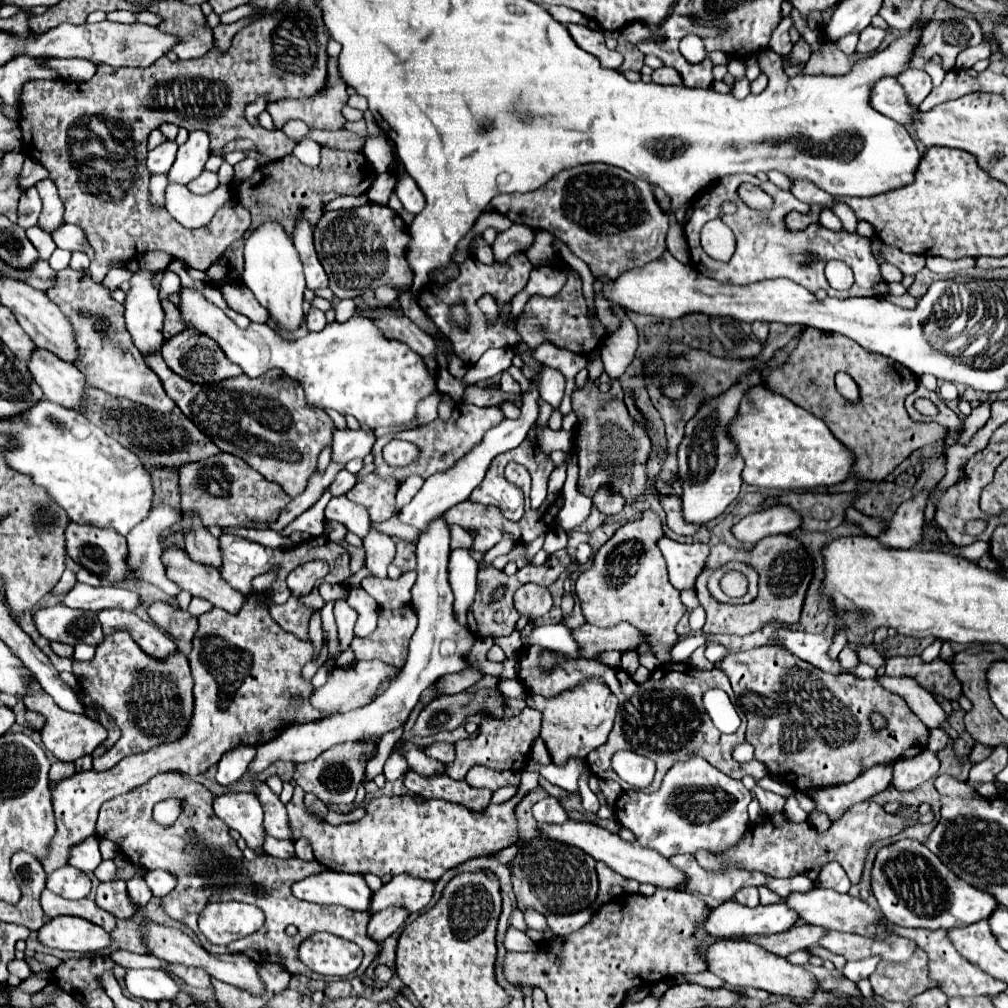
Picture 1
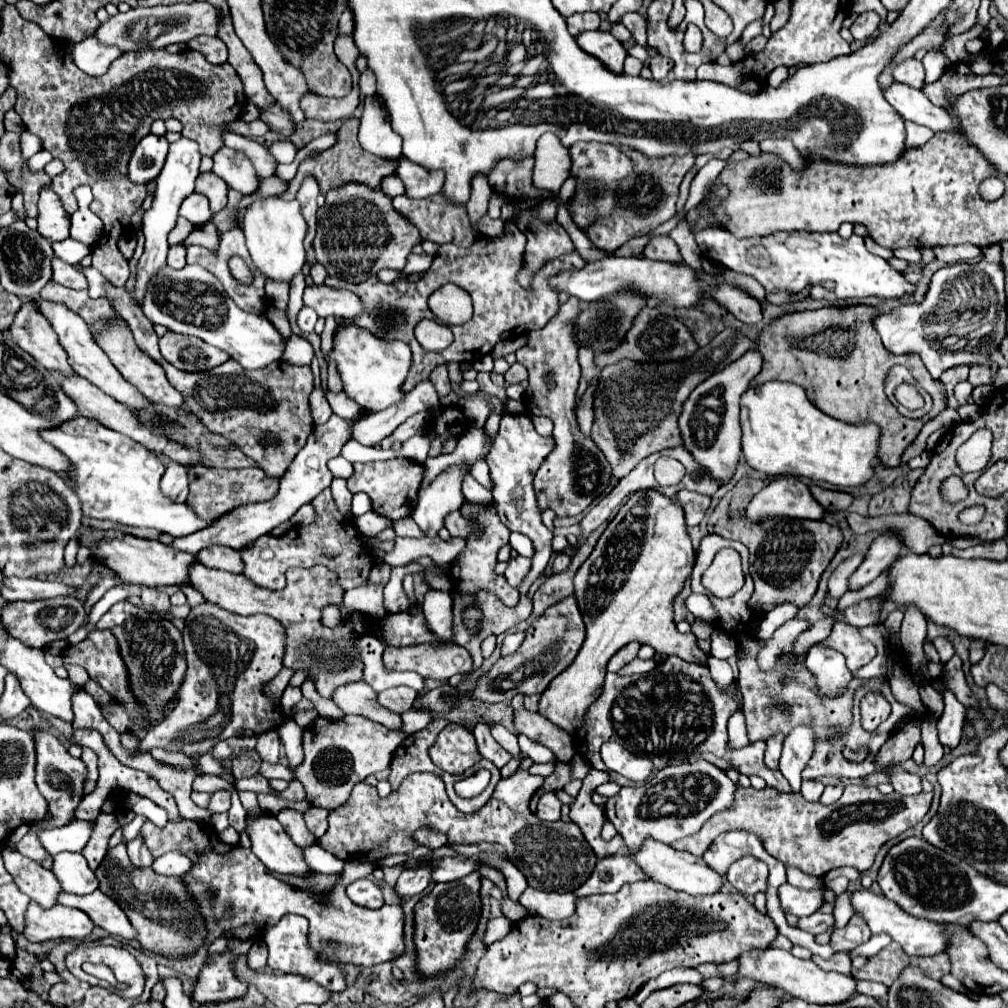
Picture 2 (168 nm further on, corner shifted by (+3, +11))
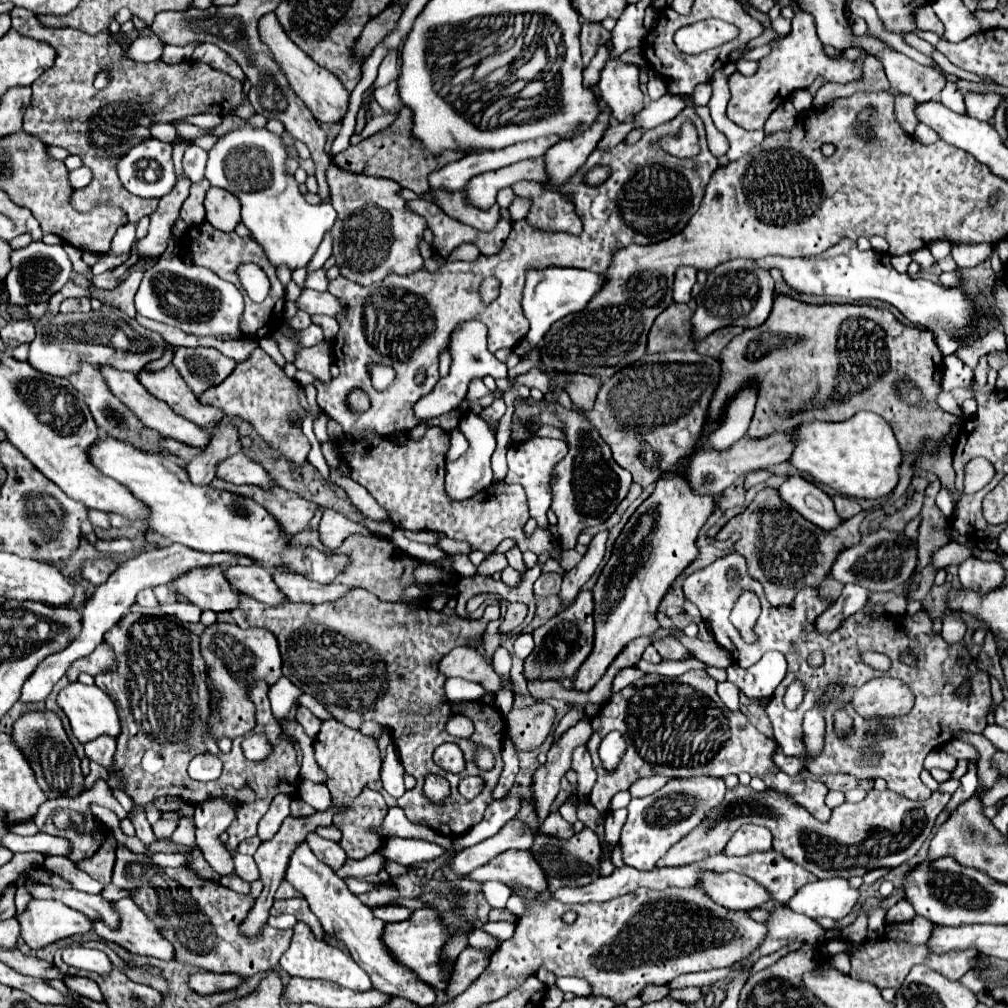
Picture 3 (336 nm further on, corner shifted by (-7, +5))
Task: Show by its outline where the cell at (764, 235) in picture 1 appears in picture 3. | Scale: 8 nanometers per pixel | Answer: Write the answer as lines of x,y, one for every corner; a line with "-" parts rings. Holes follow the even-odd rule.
843,240
831,246
825,254
811,258
787,258
787,256
767,256
755,260
763,270
779,268
783,280
793,292
811,298
823,298
831,302
861,302
861,300
881,300
895,306
911,324
925,326
935,334
935,342
943,356
957,350
955,336
963,336
969,330
971,314
975,306
957,288
945,288
929,280
913,280
909,274
899,274
891,262
889,254
865,250
861,252
855,242

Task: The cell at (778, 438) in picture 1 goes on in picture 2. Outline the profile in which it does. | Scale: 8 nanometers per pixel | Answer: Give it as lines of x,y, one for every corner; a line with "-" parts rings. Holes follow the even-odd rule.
765,382
757,388
749,388
743,396
741,396
741,430
743,430
743,456
747,460
747,464
759,472
765,472
765,474
771,474
771,476
803,476
803,478
811,478
811,480
819,480
819,482
829,482
829,484
835,484
835,486
863,486
865,482
869,482
875,474
875,458
877,458
877,452
879,452
879,436
881,436
881,430
877,424
873,422
859,422
859,424
847,424
847,422
841,422
841,420
835,420
827,414
823,414
819,408
815,408
807,396
805,396
805,390
797,384
791,384
791,382

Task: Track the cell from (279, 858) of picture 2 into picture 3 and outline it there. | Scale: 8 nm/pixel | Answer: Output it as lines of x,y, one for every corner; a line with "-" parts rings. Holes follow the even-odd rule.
301,842
295,848
295,852
289,860
287,872
285,872
285,880
305,896
311,912
321,920
321,926
327,932
327,936
331,940
339,942
341,946
345,946
349,950
351,958
369,974
373,988
383,990
385,994
403,996
417,1006
429,1006
435,1002
433,988
427,986
423,980
419,980
405,966
399,966
393,960
393,956
389,954
387,946
381,940
385,924
373,916
371,908
367,908
357,896
353,896
349,892
345,882
329,866
325,866
323,862
319,862
315,858
315,854
307,846
307,842

